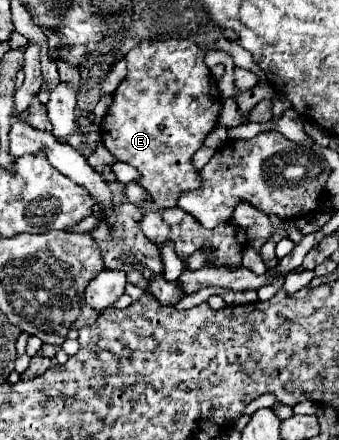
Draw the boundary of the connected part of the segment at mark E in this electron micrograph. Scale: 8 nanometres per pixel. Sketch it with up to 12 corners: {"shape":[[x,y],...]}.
{"shape":[[190,40],[138,42],[102,122],[158,208],[220,114]]}

